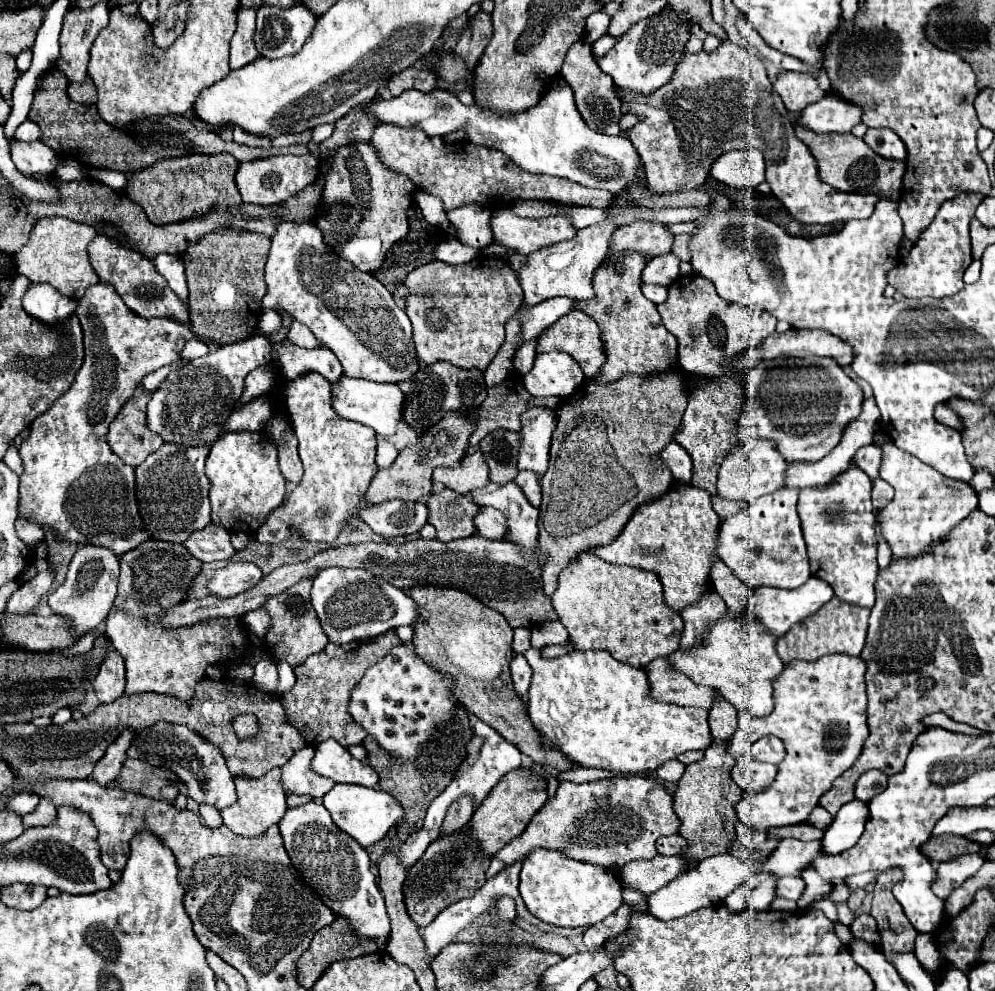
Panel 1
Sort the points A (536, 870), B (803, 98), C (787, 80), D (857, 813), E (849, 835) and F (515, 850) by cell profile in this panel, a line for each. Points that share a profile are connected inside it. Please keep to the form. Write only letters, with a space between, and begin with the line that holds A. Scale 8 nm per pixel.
A
B C
D E
F

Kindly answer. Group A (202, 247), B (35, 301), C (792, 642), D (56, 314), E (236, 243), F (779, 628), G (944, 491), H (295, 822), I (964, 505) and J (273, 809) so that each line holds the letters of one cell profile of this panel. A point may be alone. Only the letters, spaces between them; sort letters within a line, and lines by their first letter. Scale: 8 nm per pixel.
A E
B D
C
F
G I
H
J

